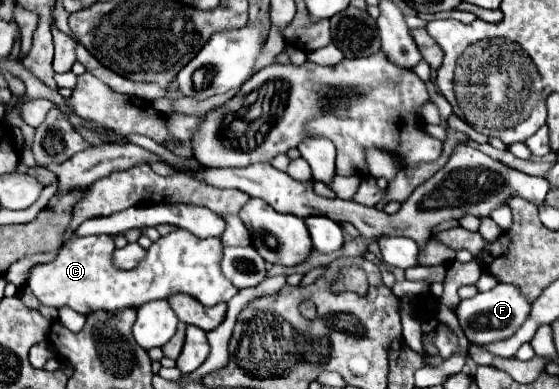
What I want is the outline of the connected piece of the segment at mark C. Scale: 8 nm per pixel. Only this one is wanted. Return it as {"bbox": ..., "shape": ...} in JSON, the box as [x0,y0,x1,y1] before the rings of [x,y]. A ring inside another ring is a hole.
{"bbox":[28,228,238,316],"shape":[[[178,228],[176,232],[156,240],[148,248],[146,258],[131,270],[116,270],[112,266],[112,252],[112,236],[74,236],[68,244],[60,246],[54,262],[32,268],[28,288],[40,300],[40,304],[52,308],[68,306],[84,316],[98,310],[120,312],[126,308],[138,308],[150,300],[166,300],[178,292],[190,294],[206,306],[214,306],[218,302],[228,302],[238,292],[230,280],[222,278],[220,238],[200,240],[188,230]]]}

